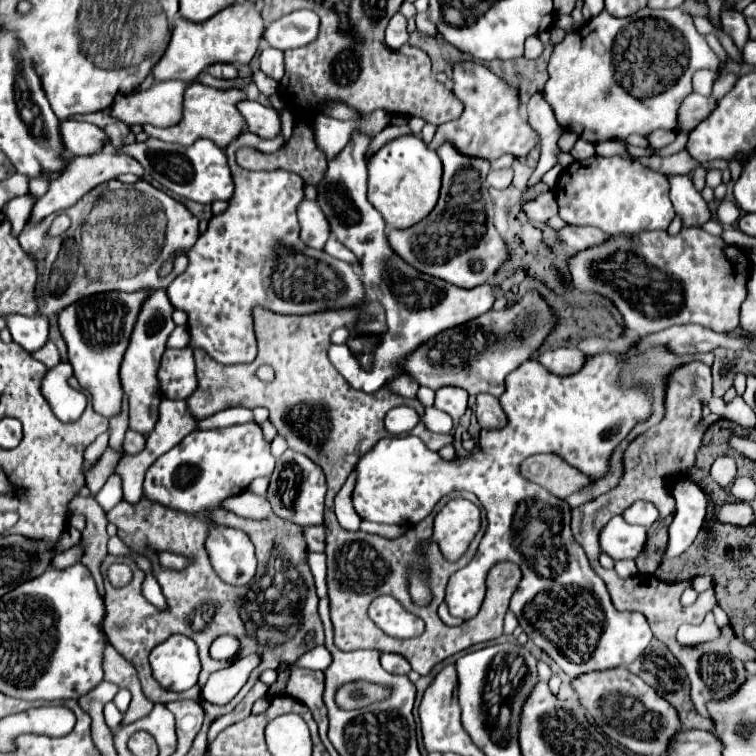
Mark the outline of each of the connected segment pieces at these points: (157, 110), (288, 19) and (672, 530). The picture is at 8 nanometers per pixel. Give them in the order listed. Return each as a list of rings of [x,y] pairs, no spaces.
[[[167,80],[137,94],[121,94],[115,98],[111,114],[129,126],[175,126],[183,112],[183,94],[187,86],[189,84],[179,80]]]
[[[297,10],[287,14],[285,18],[279,18],[271,22],[263,38],[277,50],[291,50],[291,48],[301,48],[307,46],[317,38],[319,30],[319,18],[311,10]]]
[[[679,480],[673,486],[673,496],[677,500],[677,514],[669,526],[669,546],[665,558],[679,556],[693,544],[703,526],[707,506],[705,494],[691,480]]]

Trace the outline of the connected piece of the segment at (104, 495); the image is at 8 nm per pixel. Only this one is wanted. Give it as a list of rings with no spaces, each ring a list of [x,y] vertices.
[[[113,473],[107,479],[103,488],[95,495],[96,501],[104,507],[105,511],[109,511],[123,498],[121,478]]]

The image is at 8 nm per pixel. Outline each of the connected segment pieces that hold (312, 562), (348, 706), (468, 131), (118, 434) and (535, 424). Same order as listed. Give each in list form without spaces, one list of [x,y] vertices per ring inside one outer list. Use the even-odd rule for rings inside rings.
[[[309,552],[307,562],[309,562],[311,572],[313,572],[313,576],[315,576],[317,596],[319,596],[319,598],[325,598],[325,596],[327,596],[327,584],[325,584],[325,570],[327,570],[327,564],[325,564],[325,554],[313,554],[313,552]]]
[[[359,680],[343,685],[343,688],[337,692],[337,704],[345,710],[355,710],[355,708],[363,708],[365,704],[369,706],[385,696],[387,690],[383,686]]]
[[[475,62],[457,64],[451,74],[455,86],[453,94],[463,104],[463,114],[457,120],[451,120],[437,128],[429,148],[437,150],[443,142],[451,142],[459,154],[467,154],[469,158],[495,160],[501,154],[527,156],[529,150],[537,144],[537,132],[519,116],[519,96],[517,88],[505,84],[485,66]]]
[[[127,400],[123,402],[123,414],[109,420],[109,448],[123,452],[123,434],[127,422]]]
[[[687,324],[637,338],[625,354],[601,352],[587,356],[583,368],[571,376],[557,376],[531,358],[507,376],[507,390],[499,398],[507,426],[499,430],[483,428],[479,434],[479,450],[443,460],[415,436],[383,438],[355,468],[359,474],[353,490],[353,506],[363,520],[411,526],[428,516],[443,494],[451,490],[471,490],[487,510],[489,526],[473,560],[449,578],[449,612],[464,621],[475,617],[485,597],[487,572],[498,562],[508,560],[517,564],[523,574],[511,598],[511,612],[517,616],[523,632],[571,678],[627,666],[653,638],[645,616],[639,612],[619,612],[613,606],[605,582],[589,566],[581,544],[577,544],[571,534],[571,506],[553,496],[547,488],[521,476],[519,466],[533,454],[557,454],[591,480],[607,476],[613,450],[653,412],[653,396],[645,384],[631,388],[621,386],[623,360],[657,346],[677,356],[687,356],[711,352],[719,346],[743,350],[749,348],[749,344],[751,340],[745,334],[719,334],[703,326]],[[557,586],[561,586],[561,592],[557,598],[551,598]]]

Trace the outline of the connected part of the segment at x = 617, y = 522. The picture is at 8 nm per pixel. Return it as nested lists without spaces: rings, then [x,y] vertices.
[[[621,516],[609,520],[601,532],[601,550],[615,560],[635,560],[647,542],[647,528],[627,524]]]

